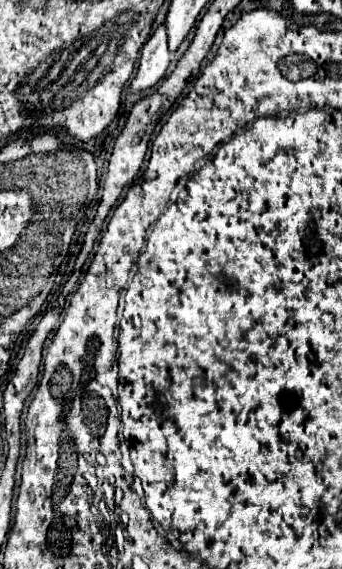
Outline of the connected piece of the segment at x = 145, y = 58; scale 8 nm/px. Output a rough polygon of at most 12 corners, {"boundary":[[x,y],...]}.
{"boundary":[[162,24],[142,48],[132,90],[158,84],[170,64]]}

